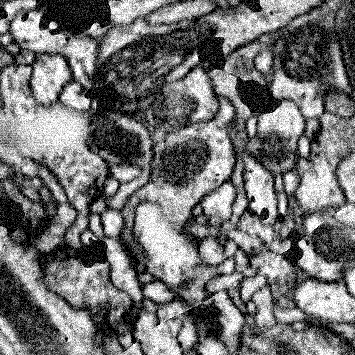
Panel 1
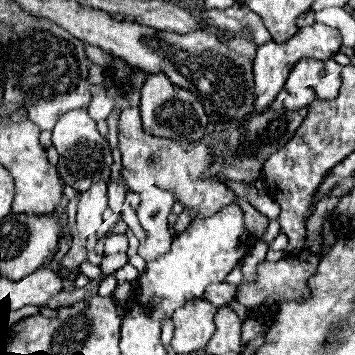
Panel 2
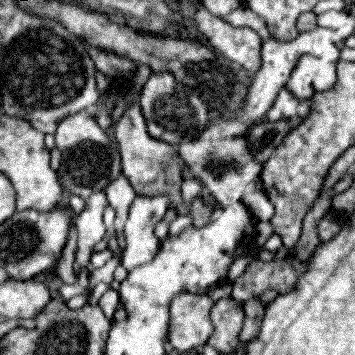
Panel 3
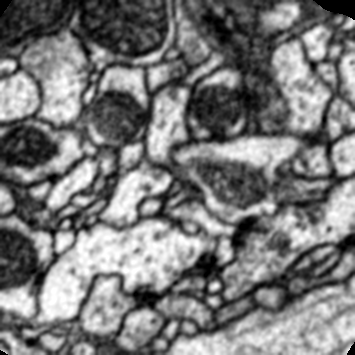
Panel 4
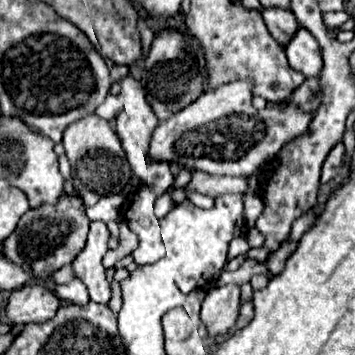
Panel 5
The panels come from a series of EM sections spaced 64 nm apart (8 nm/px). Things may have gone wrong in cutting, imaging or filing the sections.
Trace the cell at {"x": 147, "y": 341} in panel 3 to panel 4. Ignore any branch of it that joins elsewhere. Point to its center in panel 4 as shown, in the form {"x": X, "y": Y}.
{"x": 151, "y": 257}

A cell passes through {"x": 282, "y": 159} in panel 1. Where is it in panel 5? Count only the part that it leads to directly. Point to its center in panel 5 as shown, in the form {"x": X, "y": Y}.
{"x": 100, "y": 167}

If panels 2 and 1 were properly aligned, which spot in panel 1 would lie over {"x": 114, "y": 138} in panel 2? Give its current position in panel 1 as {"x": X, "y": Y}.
{"x": 242, "y": 127}

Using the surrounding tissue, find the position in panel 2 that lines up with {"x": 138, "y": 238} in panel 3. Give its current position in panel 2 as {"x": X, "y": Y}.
{"x": 151, "y": 225}

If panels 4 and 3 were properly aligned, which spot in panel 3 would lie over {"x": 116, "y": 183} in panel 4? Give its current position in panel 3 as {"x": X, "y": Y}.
{"x": 123, "y": 222}

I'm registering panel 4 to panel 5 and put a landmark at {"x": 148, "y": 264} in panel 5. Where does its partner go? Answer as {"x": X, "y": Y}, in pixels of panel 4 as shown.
{"x": 109, "y": 223}

